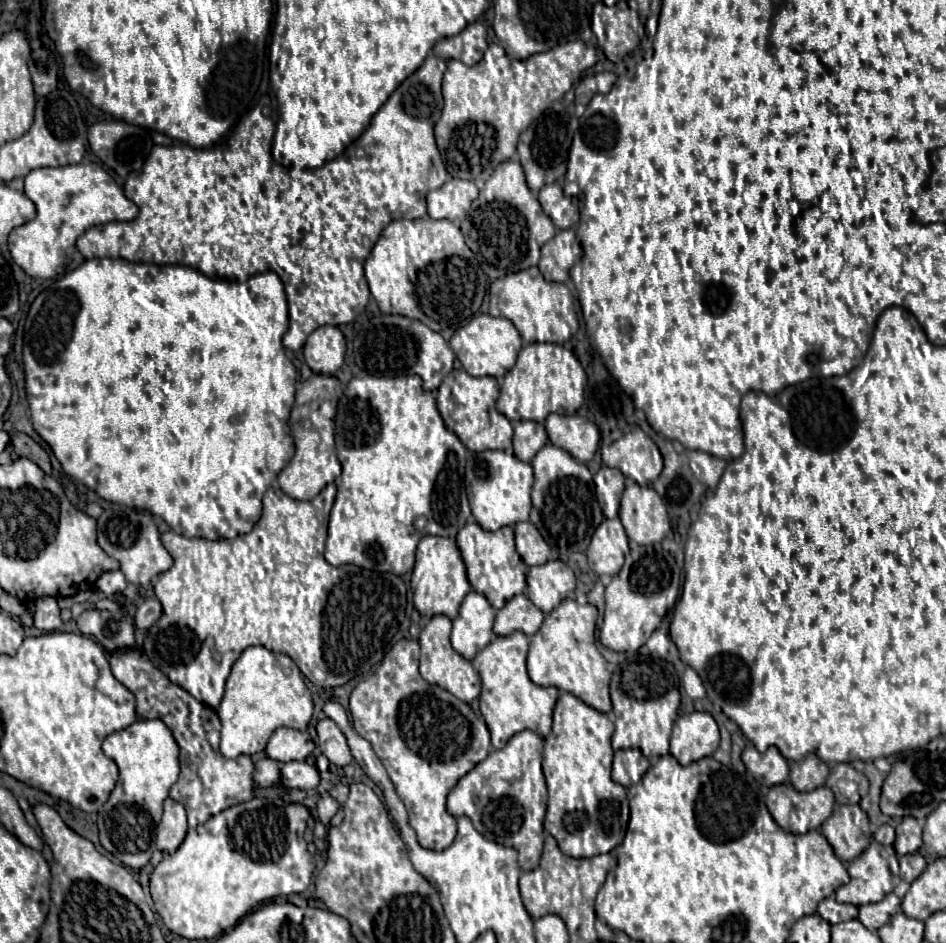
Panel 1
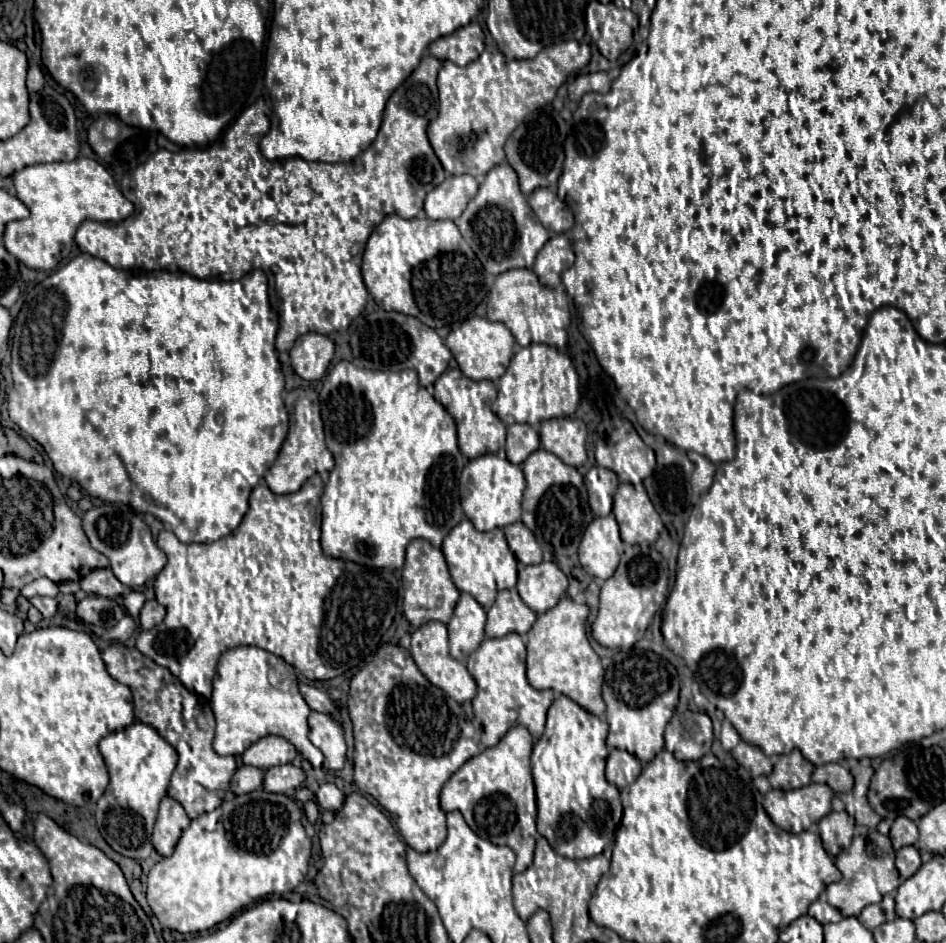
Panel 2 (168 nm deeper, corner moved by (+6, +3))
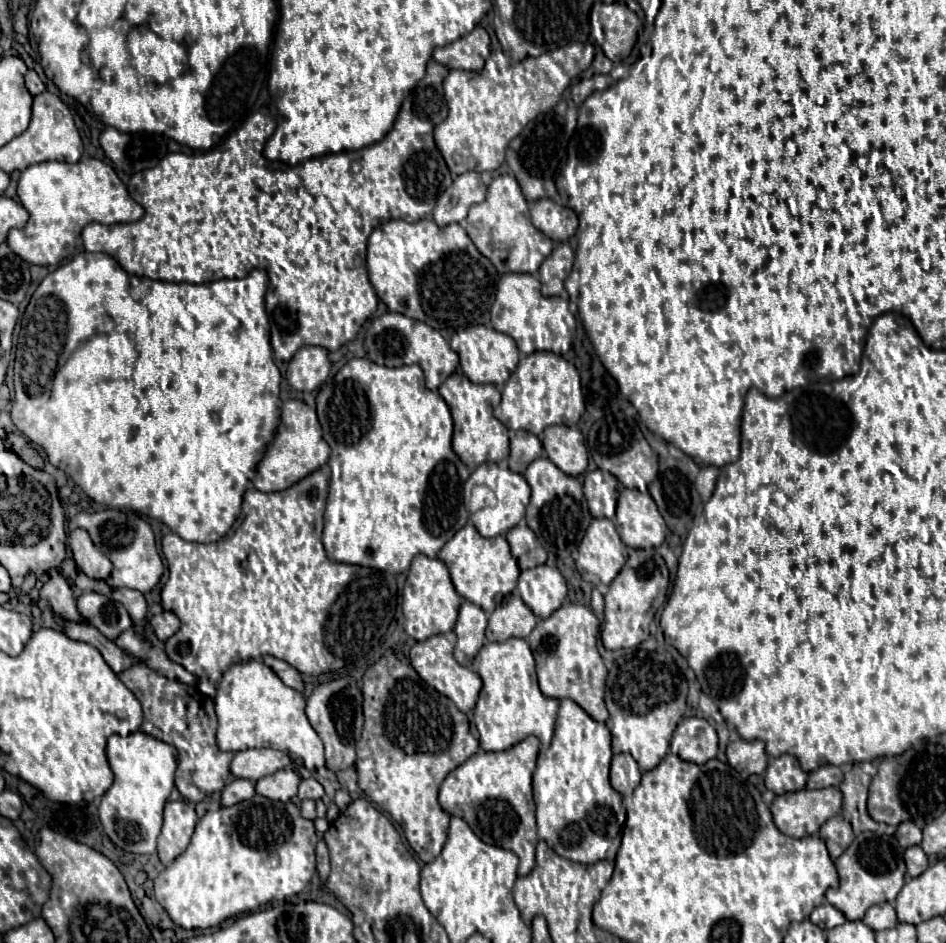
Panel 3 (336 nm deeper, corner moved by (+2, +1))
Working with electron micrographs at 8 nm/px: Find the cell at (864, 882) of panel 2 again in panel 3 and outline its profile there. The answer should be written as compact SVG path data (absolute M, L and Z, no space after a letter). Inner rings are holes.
M864 831L856 835L852 845L836 859L836 869L840 875L840 887L826 891L826 901L838 907L838 911L842 911L850 921L862 919L872 905L884 901L894 903L896 895L906 883L906 871L902 859L894 851L892 837L876 835L872 831Z

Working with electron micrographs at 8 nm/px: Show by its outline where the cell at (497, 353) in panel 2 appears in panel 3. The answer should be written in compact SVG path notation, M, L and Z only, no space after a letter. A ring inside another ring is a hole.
M481 324L456 329L450 339L450 347L460 355L462 371L472 383L492 383L498 387L504 385L520 359L520 351L510 335Z

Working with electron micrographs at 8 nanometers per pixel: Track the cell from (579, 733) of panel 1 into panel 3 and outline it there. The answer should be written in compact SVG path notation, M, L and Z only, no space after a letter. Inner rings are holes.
M562 699L554 739L538 757L532 781L538 837L560 857L592 865L606 857L612 839L622 831L626 809L622 795L612 789L608 779L610 759L610 729L606 723L594 721L572 699Z

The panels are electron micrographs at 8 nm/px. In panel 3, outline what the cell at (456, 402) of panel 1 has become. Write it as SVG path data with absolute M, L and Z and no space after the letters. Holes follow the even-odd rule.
M454 373L440 385L438 393L450 407L450 413L454 419L452 447L456 455L466 463L466 467L474 471L478 463L486 463L486 461L502 463L508 457L508 429L492 413L494 407L498 405L500 391L490 383L476 385L466 375Z

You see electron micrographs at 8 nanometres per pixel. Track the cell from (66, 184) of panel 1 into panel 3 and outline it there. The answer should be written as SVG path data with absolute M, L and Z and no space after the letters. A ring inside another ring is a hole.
M86 159L72 165L60 161L30 165L18 179L18 197L30 219L26 227L10 229L8 245L18 257L44 267L58 267L74 253L84 225L92 221L102 225L130 223L144 215L144 207L130 199L116 171L100 159Z

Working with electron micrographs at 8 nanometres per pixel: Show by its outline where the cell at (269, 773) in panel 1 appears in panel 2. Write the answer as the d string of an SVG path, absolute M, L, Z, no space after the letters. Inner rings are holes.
M248 765L238 767L238 771L234 773L234 777L230 781L230 791L236 795L246 795L260 787L262 787L262 771L248 767Z

